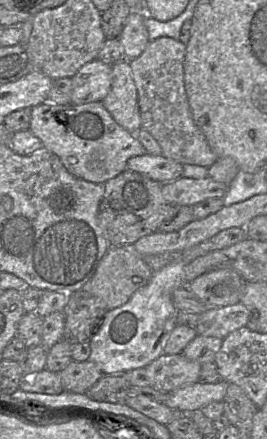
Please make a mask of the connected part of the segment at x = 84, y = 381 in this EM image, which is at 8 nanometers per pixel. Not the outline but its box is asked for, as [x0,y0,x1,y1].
[59,361,103,394]

